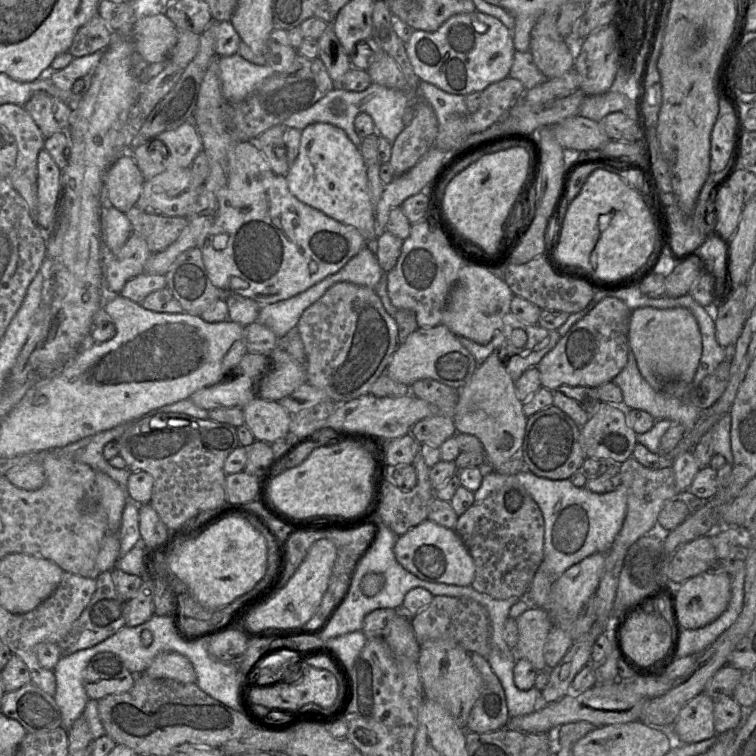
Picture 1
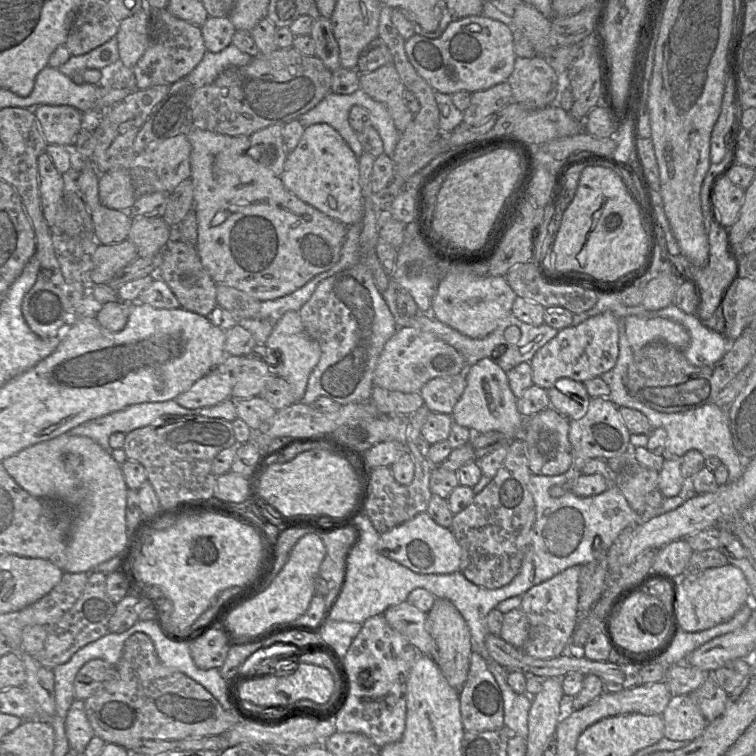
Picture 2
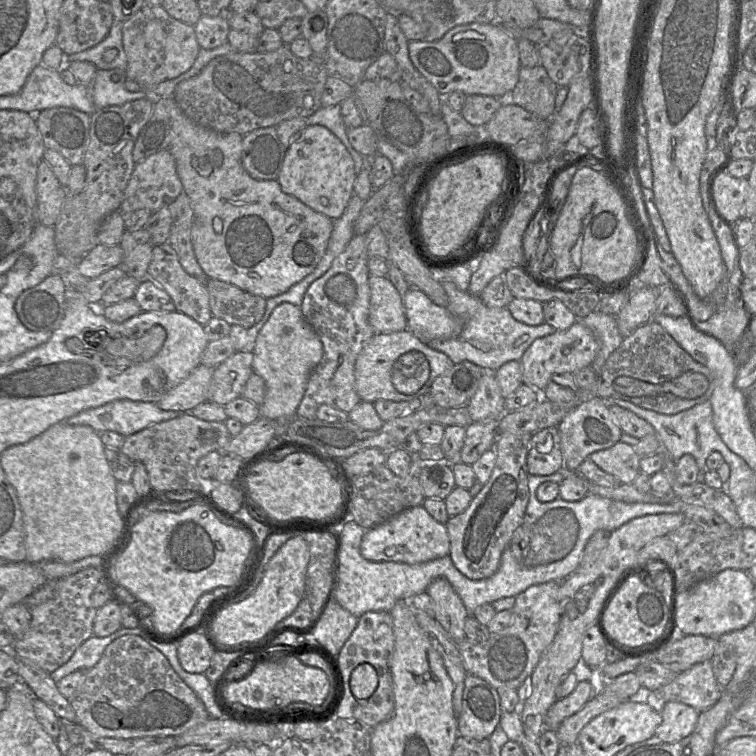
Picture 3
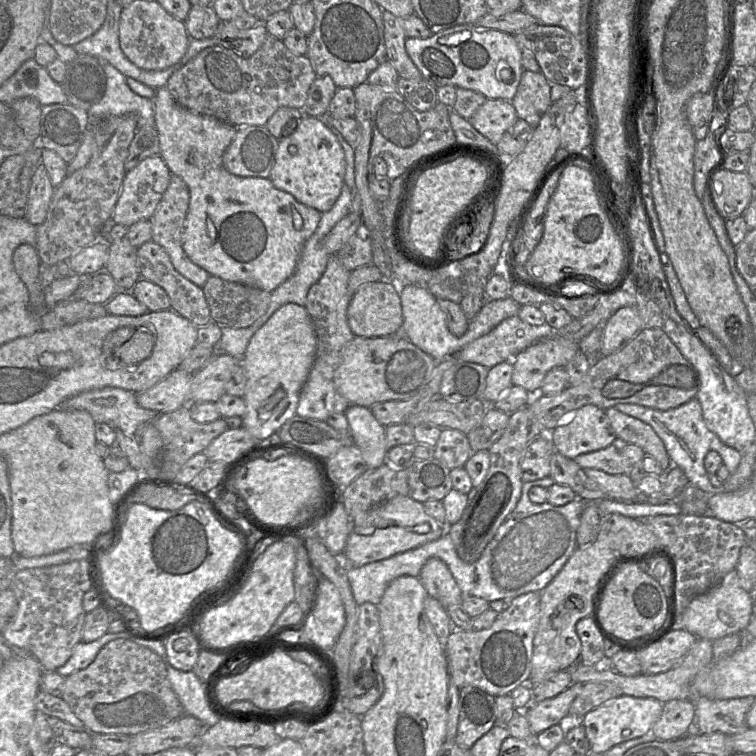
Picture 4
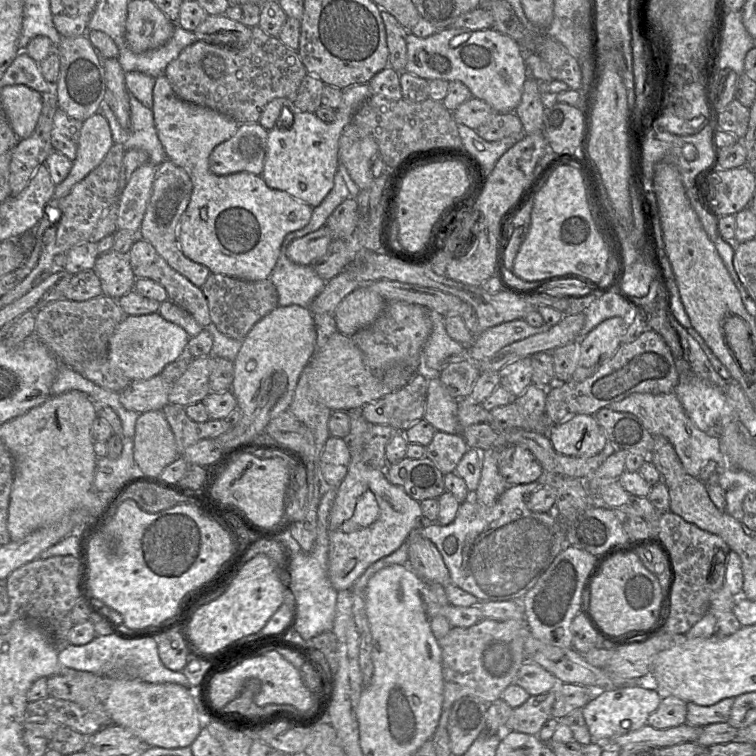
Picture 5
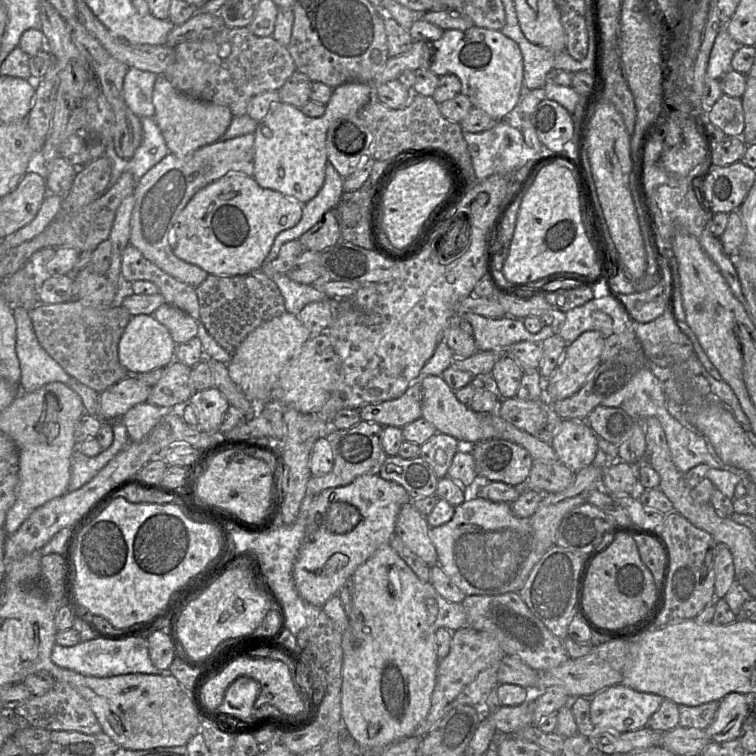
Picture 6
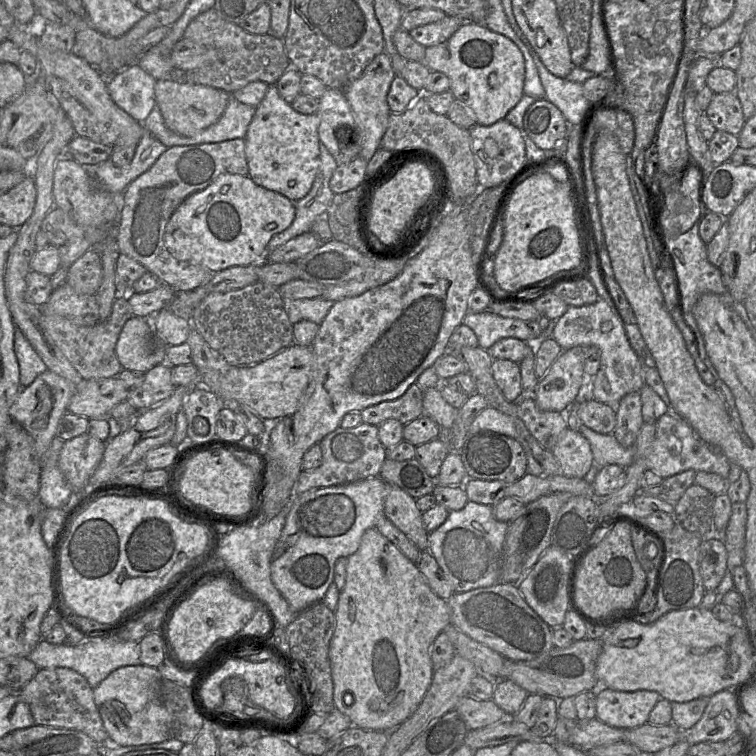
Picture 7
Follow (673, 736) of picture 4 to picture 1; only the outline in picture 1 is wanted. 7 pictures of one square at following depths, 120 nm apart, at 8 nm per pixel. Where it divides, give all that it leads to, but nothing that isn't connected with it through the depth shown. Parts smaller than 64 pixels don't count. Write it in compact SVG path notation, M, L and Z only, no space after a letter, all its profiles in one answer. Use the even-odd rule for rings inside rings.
M707 694L690 700L679 712L673 728L685 744L699 743L714 737L714 703Z

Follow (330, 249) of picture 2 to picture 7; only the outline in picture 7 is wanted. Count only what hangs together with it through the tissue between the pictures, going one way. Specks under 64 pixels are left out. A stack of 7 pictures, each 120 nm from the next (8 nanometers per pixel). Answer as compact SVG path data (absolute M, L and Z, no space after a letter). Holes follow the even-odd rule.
M169 78L157 80L154 89L156 106L160 109L166 126L182 136L191 136L214 124L223 114L230 98L229 93L210 86ZM221 174L208 187L191 194L177 207L166 226L165 246L175 259L218 273L230 267L258 263L265 257L272 237L286 230L294 218L295 205L287 197L256 185L249 176Z

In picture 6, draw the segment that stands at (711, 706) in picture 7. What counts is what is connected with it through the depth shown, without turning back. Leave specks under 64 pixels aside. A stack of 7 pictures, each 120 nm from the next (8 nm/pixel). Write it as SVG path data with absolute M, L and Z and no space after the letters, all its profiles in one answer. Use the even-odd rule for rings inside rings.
M732 692L726 695L720 701L720 706L715 721L708 728L705 729L705 731L711 738L711 741L725 742L737 739L739 737L742 725L749 716L749 713L747 711L747 704L750 700L750 696Z

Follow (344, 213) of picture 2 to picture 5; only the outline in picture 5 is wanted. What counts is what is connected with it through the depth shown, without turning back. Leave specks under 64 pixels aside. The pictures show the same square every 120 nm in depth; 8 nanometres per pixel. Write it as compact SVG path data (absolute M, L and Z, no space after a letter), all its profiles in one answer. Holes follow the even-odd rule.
M368 83L341 90L342 102L336 109L333 122L325 123L315 113L298 111L294 114L294 121L289 129L274 127L268 131L267 151L261 175L263 180L269 188L284 191L312 209L321 204L334 186L334 177L339 166L339 138L344 127L373 94Z

